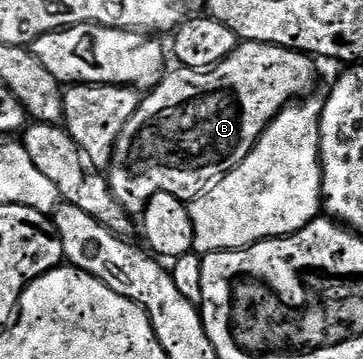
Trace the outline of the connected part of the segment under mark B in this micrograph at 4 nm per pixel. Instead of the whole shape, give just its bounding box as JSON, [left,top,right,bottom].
[105,42,316,216]

